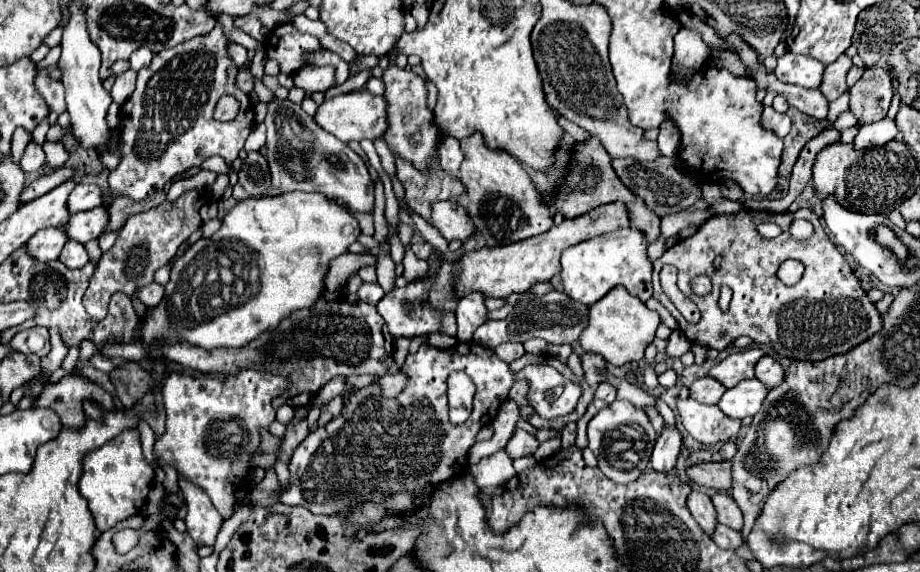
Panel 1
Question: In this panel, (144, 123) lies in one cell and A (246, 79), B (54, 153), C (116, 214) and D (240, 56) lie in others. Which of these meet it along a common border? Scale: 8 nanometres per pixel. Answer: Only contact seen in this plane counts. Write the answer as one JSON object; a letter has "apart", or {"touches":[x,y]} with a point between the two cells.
{"A":{"touches":[237,87]},"B":"apart","C":{"touches":[134,199]},"D":{"touches":[230,57]}}

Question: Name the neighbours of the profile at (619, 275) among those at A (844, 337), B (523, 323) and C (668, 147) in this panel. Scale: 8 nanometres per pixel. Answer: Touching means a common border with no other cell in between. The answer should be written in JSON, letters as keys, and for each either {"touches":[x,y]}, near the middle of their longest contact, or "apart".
{"A":{"touches":[651,279]},"B":{"touches":[575,299]},"C":"apart"}

